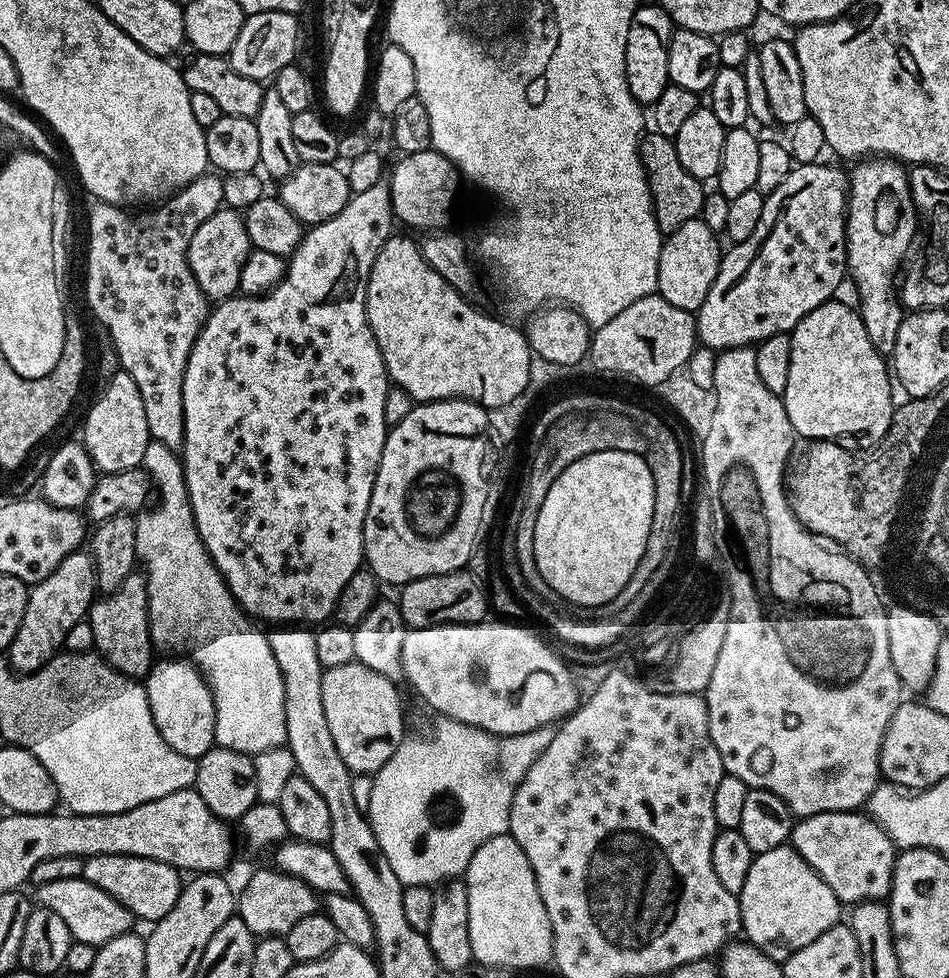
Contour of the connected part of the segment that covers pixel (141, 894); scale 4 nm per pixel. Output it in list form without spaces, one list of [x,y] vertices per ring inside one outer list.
[[[90,856],[84,861],[84,879],[94,886],[106,890],[126,910],[130,910],[133,917],[140,916],[147,922],[160,920],[170,910],[174,910],[174,902],[178,902],[178,894],[182,887],[181,873],[171,868],[166,862],[158,862],[150,858],[137,856]]]

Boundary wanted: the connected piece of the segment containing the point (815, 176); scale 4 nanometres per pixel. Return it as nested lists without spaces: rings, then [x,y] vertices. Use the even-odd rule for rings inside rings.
[[[817,162],[814,164],[801,164],[793,167],[791,174],[786,178],[786,182],[782,182],[782,186],[778,186],[778,190],[767,193],[764,197],[764,205],[762,206],[762,218],[758,218],[758,227],[754,229],[754,234],[750,234],[750,238],[746,238],[746,242],[741,244],[732,244],[731,247],[720,257],[720,269],[714,278],[714,282],[710,286],[710,294],[706,294],[706,302],[702,302],[702,306],[694,313],[696,318],[696,339],[701,345],[704,344],[708,348],[716,348],[715,350],[723,350],[725,348],[742,348],[745,346],[755,346],[761,340],[770,338],[779,332],[791,333],[796,324],[806,314],[810,314],[810,310],[814,310],[818,306],[822,306],[827,300],[833,299],[837,295],[836,291],[840,288],[840,283],[846,280],[848,271],[848,251],[846,250],[846,222],[845,215],[848,211],[848,176],[840,173],[838,169],[831,168],[825,162]]]

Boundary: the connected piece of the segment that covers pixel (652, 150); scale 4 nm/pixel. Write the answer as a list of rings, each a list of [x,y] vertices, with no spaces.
[[[654,130],[645,131],[640,142],[640,157],[644,163],[644,173],[648,176],[654,218],[661,233],[673,232],[678,230],[678,226],[682,226],[682,222],[697,219],[702,210],[706,188],[701,180],[694,178],[694,174],[684,169],[682,162],[678,162],[675,139],[658,134]]]

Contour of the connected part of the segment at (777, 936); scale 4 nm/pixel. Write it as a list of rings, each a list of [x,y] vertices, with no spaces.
[[[788,844],[753,855],[746,886],[742,886],[738,899],[740,927],[747,943],[781,962],[802,946],[810,946],[818,934],[826,934],[841,919],[842,905],[834,890]]]

